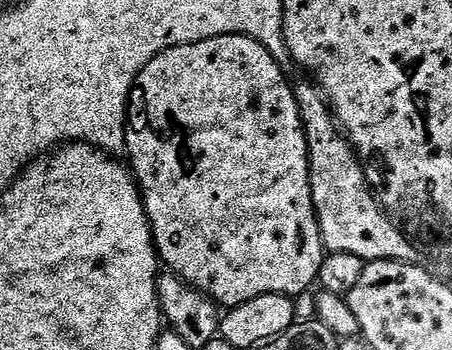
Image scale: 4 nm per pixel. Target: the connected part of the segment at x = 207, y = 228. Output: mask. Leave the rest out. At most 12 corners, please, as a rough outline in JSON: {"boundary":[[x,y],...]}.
{"boundary":[[257,40],[149,60],[129,169],[223,308],[316,285],[295,91]]}

